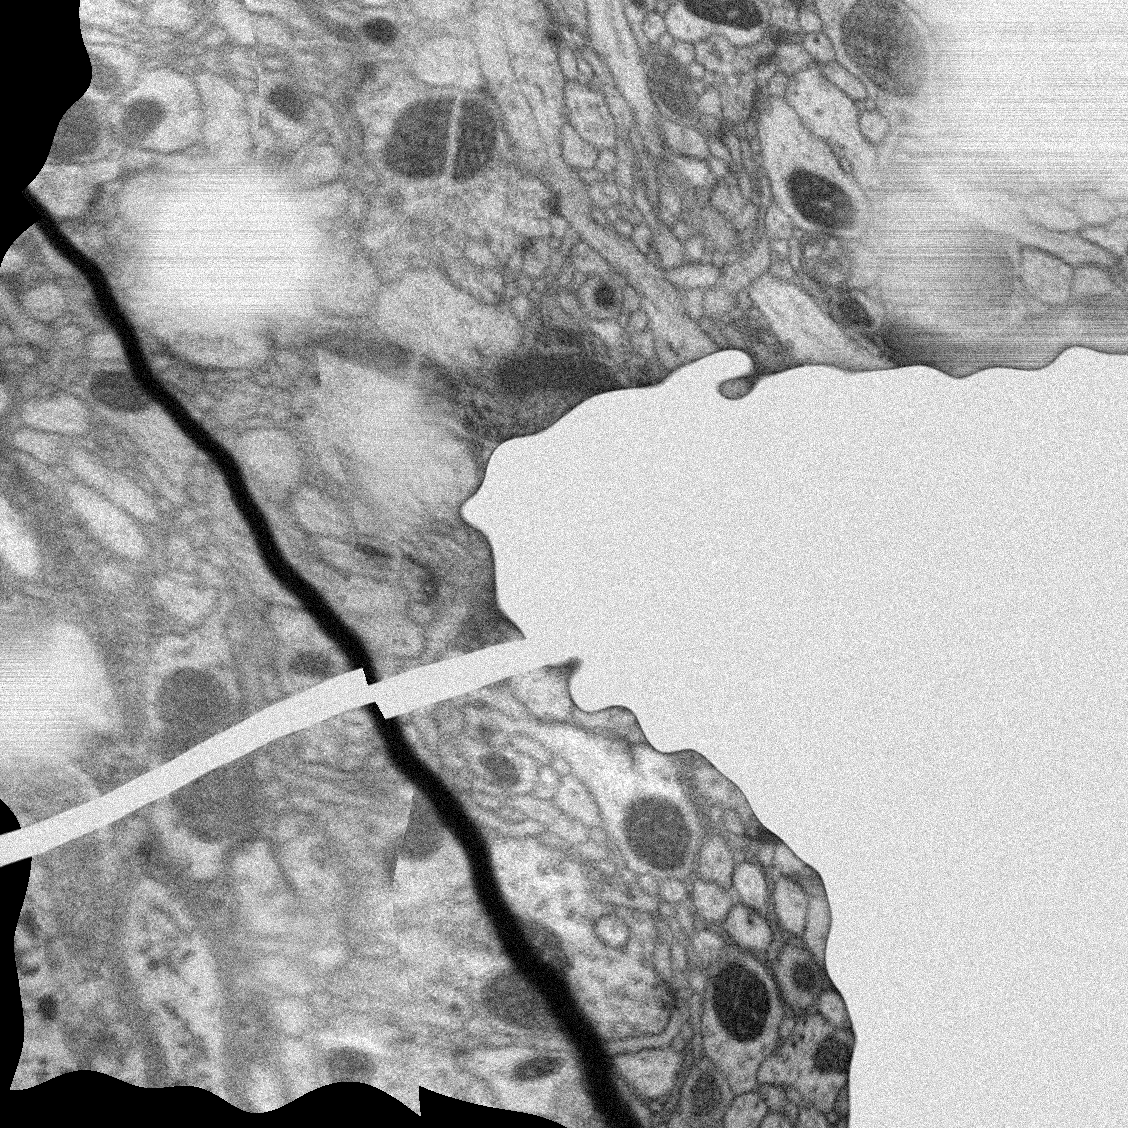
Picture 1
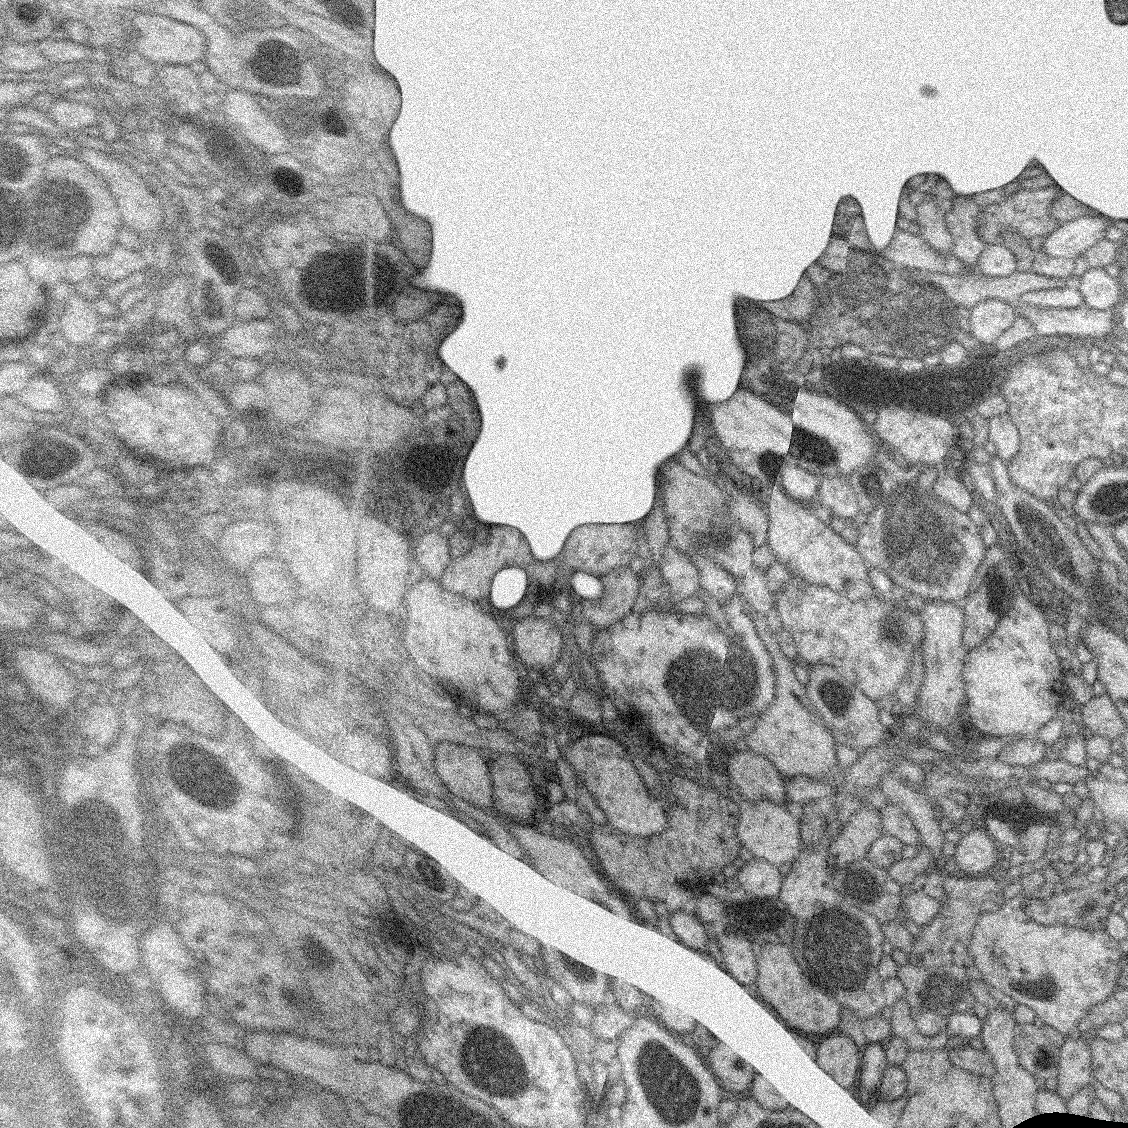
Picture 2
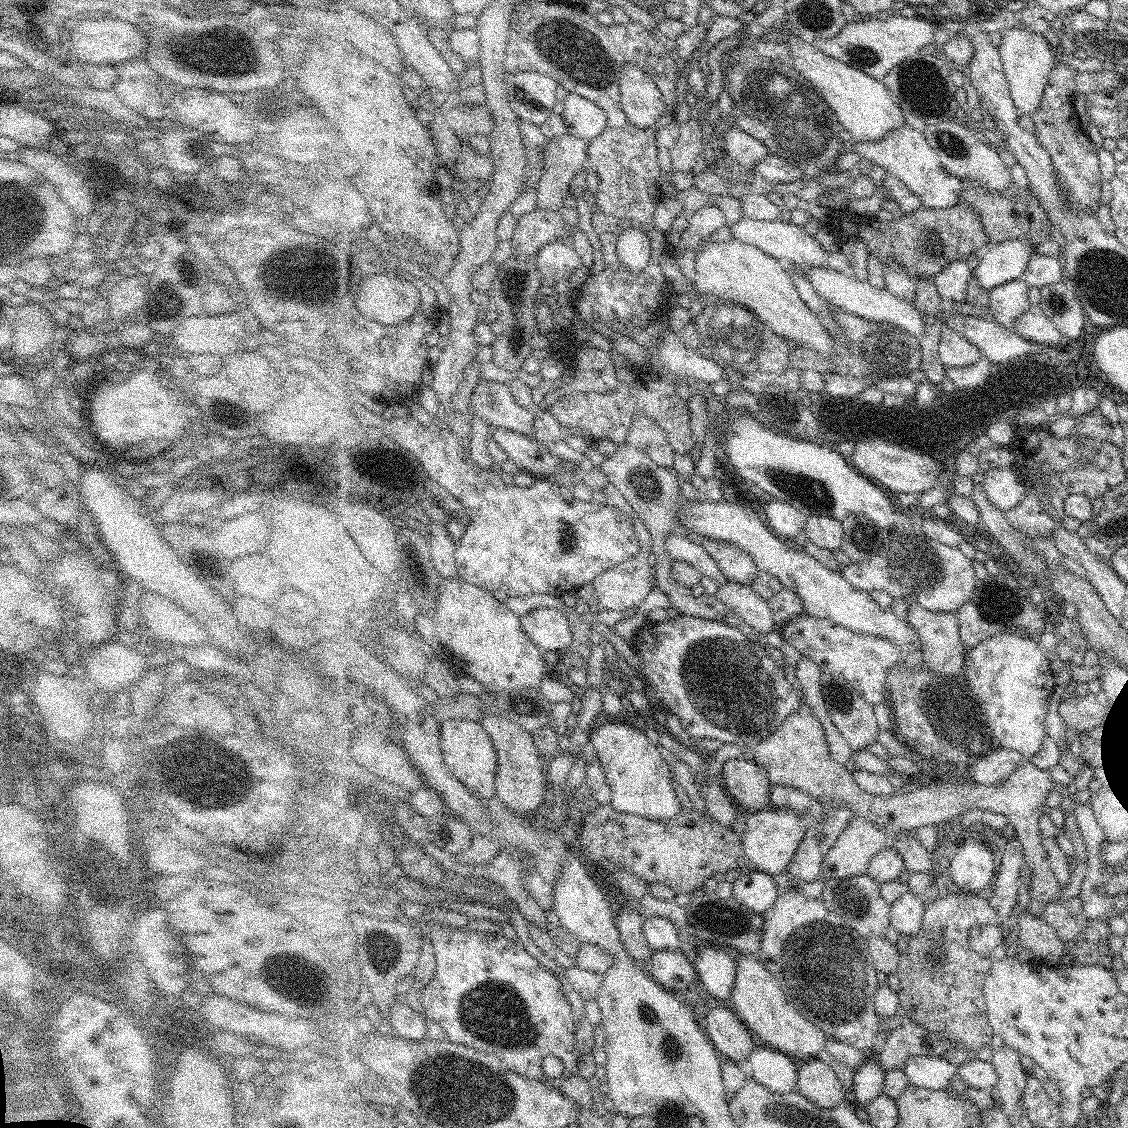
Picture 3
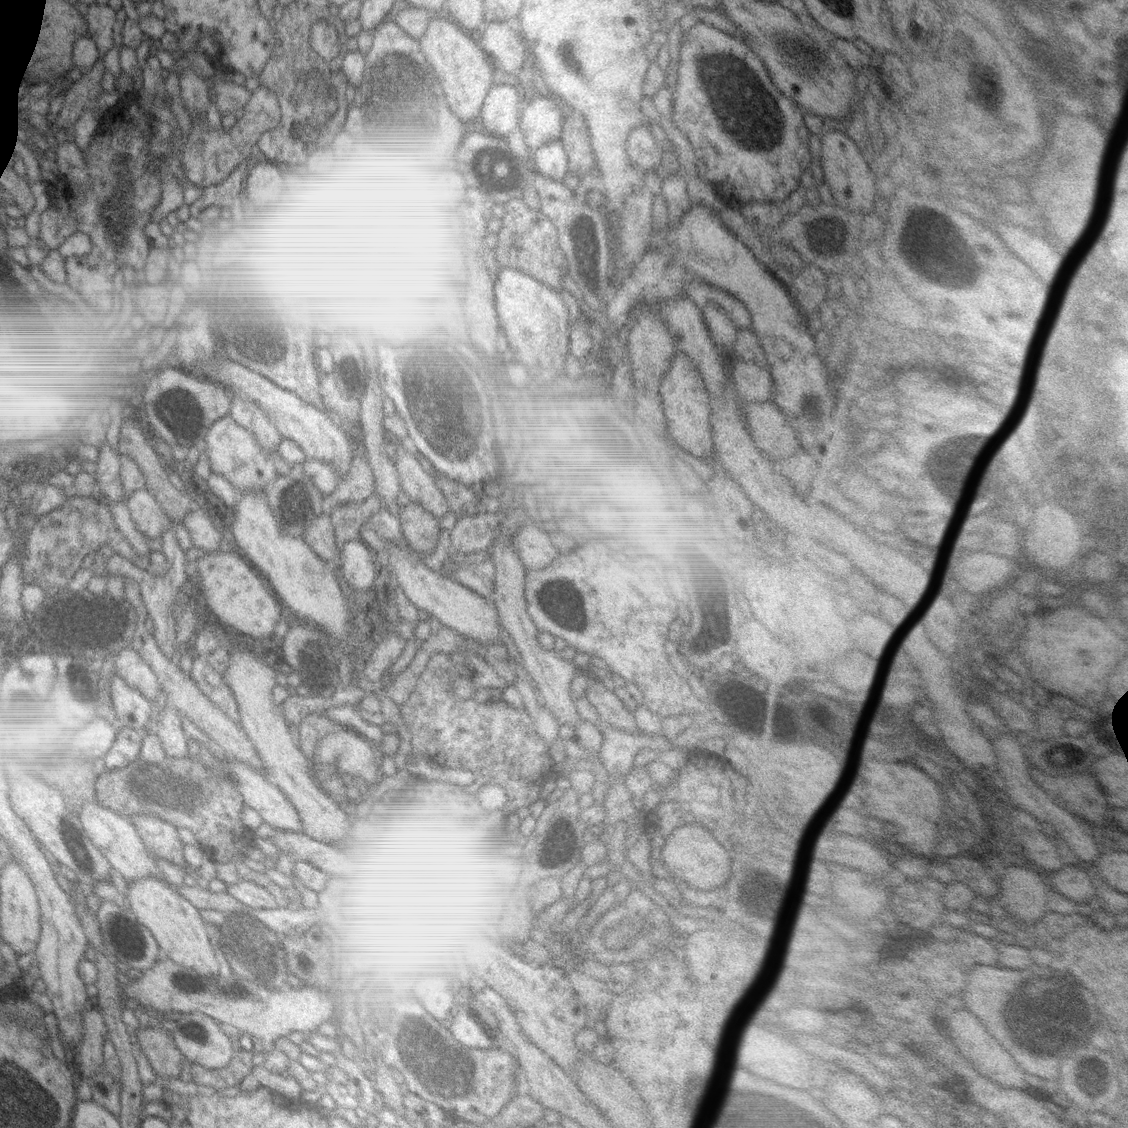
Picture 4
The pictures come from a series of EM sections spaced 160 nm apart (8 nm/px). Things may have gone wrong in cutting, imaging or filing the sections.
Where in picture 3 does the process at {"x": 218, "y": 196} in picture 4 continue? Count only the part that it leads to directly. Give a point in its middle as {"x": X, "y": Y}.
{"x": 1006, "y": 893}

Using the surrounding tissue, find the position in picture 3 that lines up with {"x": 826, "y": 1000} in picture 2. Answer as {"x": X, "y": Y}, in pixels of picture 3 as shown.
{"x": 804, "y": 1020}

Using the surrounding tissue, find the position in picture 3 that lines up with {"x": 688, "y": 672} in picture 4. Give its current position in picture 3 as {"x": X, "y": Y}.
{"x": 434, "y": 485}

